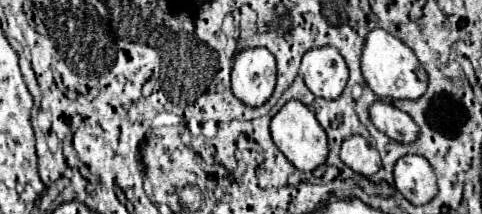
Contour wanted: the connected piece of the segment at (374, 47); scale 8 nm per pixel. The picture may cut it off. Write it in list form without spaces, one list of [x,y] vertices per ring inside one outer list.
[[[374,28],[366,34],[360,68],[362,68],[362,76],[368,84],[368,88],[380,98],[390,96],[390,98],[416,100],[426,92],[426,86],[428,86],[428,76],[426,76],[424,68],[420,66],[418,58],[414,56],[414,52],[402,40],[394,38],[392,34],[388,34],[382,28]]]

